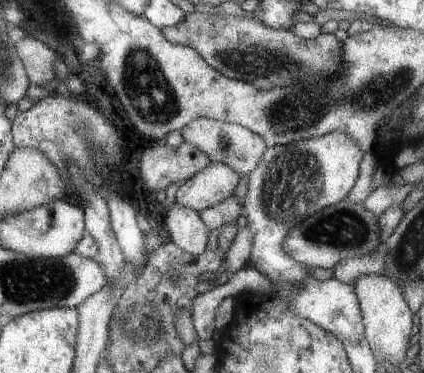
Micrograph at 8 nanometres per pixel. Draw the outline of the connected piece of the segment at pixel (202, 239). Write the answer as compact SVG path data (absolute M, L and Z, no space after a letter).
M173 203L162 222L171 242L184 252L197 255L207 249L210 231L196 211Z

